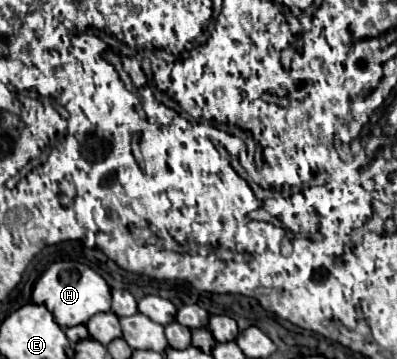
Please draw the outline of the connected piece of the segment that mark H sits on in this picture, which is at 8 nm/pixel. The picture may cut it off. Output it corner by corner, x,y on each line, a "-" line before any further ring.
58,261
52,263
34,285
32,301
46,305
46,309
54,315
54,319
58,319
58,323
62,323
62,327
66,329
86,323
92,315
100,311
110,311
110,287
96,271
92,271
84,263

